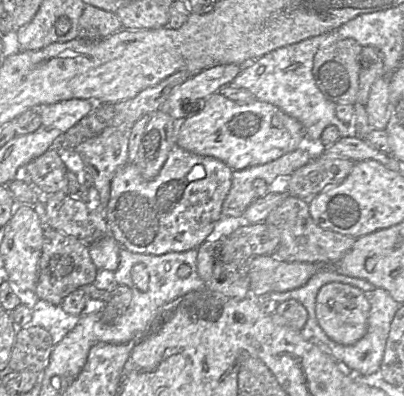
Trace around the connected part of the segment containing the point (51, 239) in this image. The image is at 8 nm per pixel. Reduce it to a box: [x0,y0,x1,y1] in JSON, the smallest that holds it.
[34,229,98,306]

